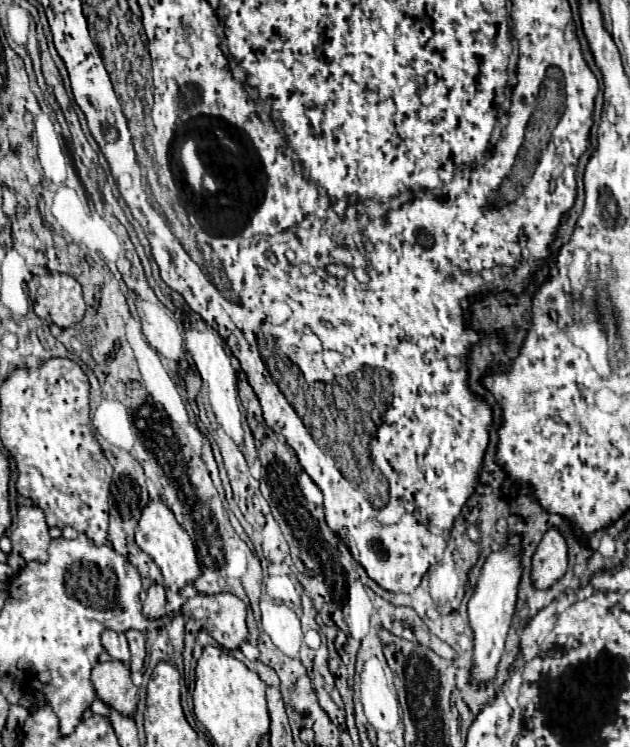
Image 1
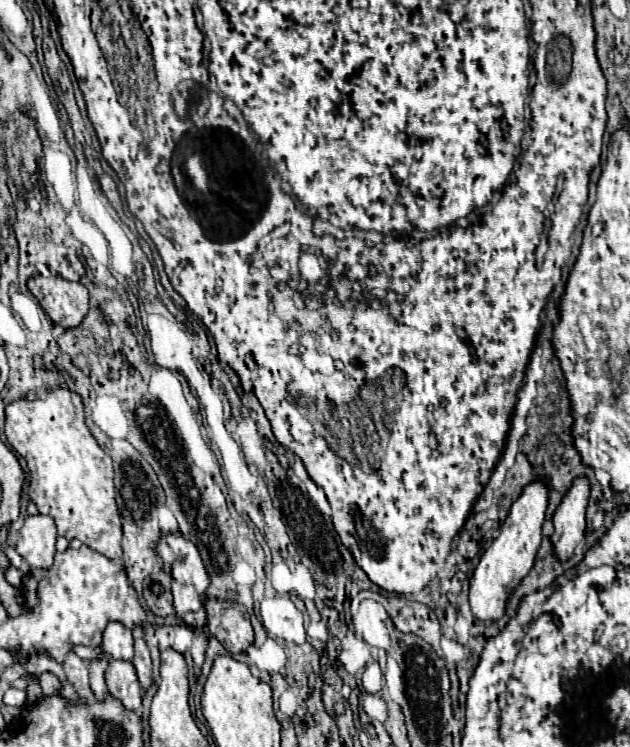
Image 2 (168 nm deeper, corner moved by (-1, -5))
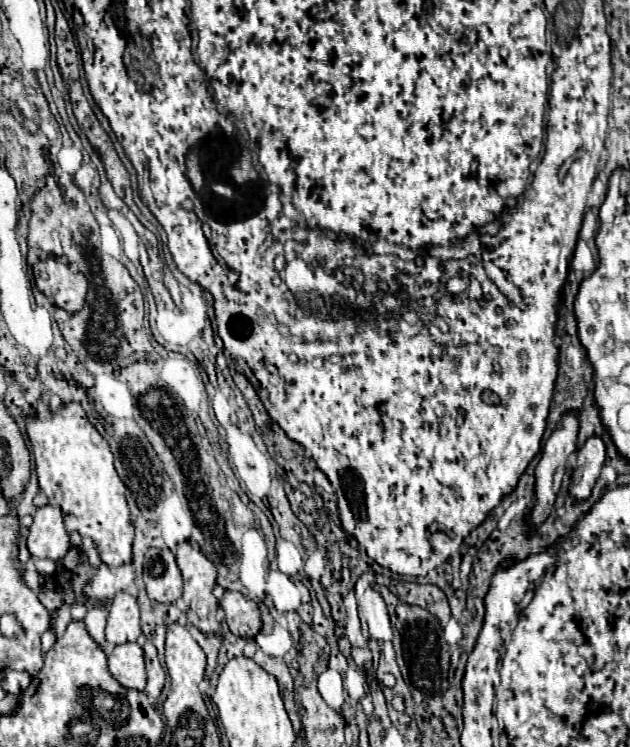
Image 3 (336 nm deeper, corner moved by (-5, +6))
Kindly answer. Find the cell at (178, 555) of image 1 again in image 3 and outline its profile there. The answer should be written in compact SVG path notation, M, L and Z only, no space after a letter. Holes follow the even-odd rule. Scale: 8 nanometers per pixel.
M182 541L176 547L176 561L184 575L184 601L188 605L188 621L198 627L202 633L218 633L220 621L218 621L218 599L212 595L212 589L216 585L216 567L214 563L190 541Z

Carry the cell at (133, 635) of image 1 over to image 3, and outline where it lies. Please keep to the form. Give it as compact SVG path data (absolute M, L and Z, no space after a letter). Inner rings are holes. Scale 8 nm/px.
M144 639L142 641L142 649L144 649L144 657L146 657L146 673L148 673L148 685L146 685L146 693L154 699L158 699L162 687L164 687L164 681L166 681L166 673L158 661L158 655L156 655L156 647L152 645L150 639Z

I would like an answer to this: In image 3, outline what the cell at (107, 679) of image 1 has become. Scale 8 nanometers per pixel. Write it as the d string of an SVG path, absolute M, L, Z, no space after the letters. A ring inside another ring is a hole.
M138 643L116 645L114 651L108 655L108 669L122 687L144 691L146 687L144 653Z

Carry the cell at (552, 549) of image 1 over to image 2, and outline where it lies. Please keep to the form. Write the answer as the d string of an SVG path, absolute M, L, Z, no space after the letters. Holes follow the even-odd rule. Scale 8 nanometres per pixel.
M578 476L572 480L562 504L552 516L554 534L550 536L554 552L560 560L568 560L574 554L576 544L582 542L586 530L586 506L590 498L590 480Z

